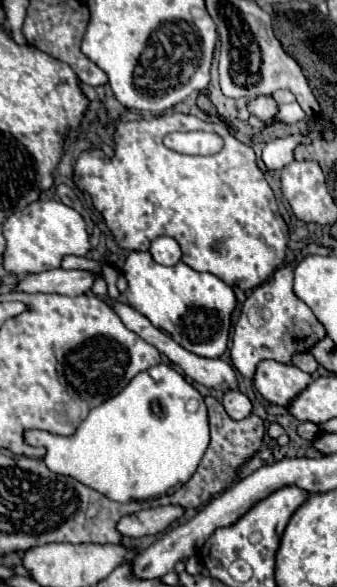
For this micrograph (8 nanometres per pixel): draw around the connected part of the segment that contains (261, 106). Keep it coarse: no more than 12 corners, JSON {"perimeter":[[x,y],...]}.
{"perimeter":[[255,96],[247,102],[253,116],[269,124],[277,114],[273,96]]}

